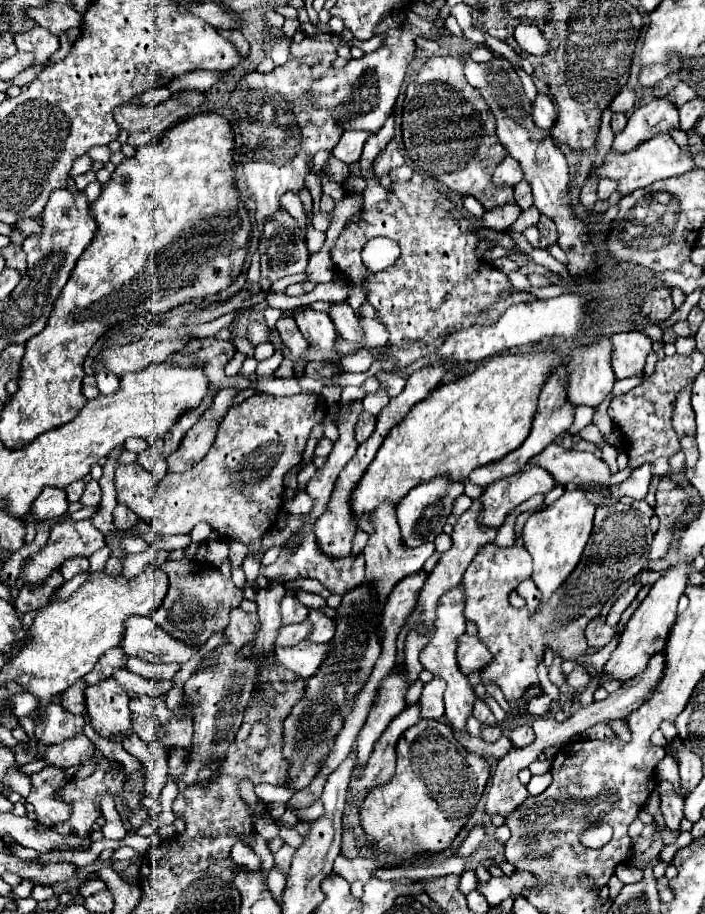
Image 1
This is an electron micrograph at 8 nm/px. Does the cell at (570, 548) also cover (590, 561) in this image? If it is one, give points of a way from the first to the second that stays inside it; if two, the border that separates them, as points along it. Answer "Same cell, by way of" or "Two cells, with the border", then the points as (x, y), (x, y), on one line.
Two cells, with the border (542, 603), (545, 603), (548, 597), (551, 597), (553, 592), (558, 590), (559, 586), (568, 580), (571, 572), (577, 567), (593, 529), (596, 508)

